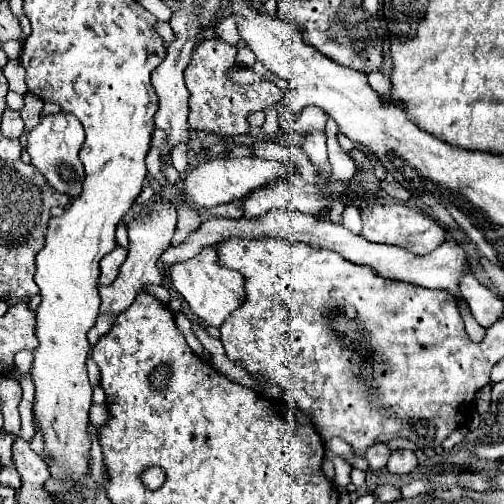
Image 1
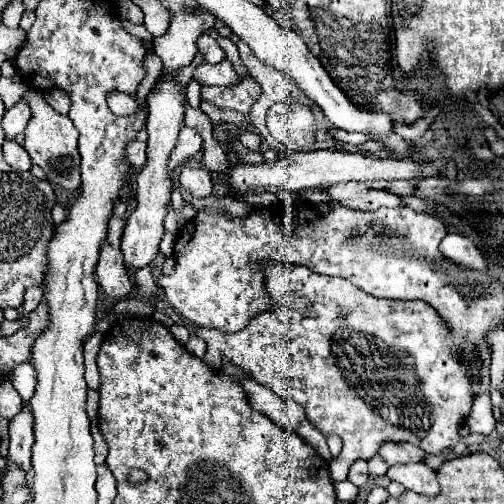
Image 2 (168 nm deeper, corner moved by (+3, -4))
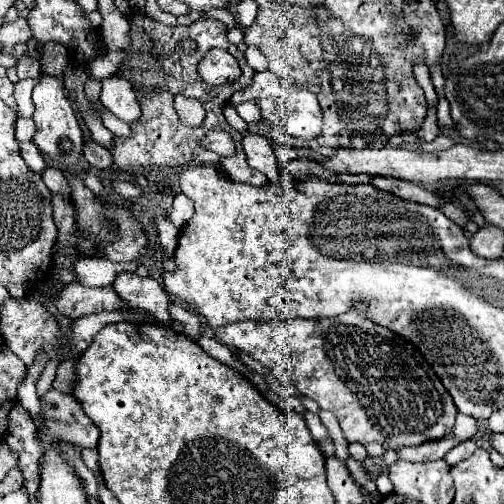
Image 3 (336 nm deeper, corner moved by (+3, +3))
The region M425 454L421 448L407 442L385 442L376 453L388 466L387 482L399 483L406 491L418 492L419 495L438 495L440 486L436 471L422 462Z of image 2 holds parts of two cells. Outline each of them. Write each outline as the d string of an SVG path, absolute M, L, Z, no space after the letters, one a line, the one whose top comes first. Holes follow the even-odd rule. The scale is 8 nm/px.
M385 442L378 448L376 455L381 456L388 467L423 461L426 453L407 442Z
M422 461L388 467L385 480L399 483L406 491L418 492L419 495L433 496L440 492L436 471Z

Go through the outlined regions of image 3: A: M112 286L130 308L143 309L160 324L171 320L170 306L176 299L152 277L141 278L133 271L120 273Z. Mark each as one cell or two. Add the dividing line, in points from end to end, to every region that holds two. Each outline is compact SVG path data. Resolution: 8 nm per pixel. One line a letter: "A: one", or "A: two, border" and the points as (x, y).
A: one

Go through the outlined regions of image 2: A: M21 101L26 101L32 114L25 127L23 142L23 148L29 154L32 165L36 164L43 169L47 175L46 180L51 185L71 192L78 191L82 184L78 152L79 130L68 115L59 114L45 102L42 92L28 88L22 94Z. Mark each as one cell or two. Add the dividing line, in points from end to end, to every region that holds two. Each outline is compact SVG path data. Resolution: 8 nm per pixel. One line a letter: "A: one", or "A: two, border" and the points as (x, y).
A: one

